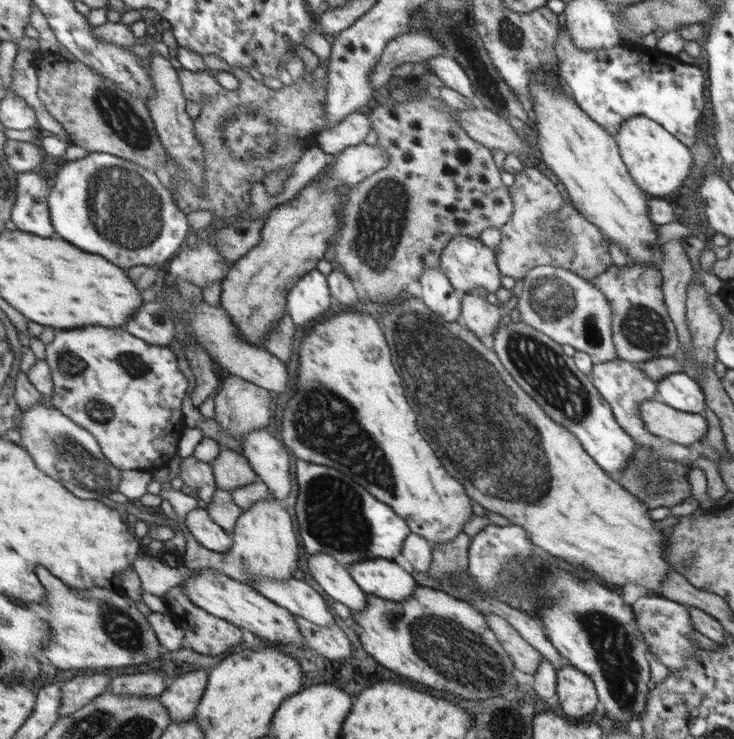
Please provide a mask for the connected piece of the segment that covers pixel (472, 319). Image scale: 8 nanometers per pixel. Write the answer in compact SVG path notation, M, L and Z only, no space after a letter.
M474 290L461 296L461 323L490 347L501 328L503 314L502 304L490 303L482 291Z

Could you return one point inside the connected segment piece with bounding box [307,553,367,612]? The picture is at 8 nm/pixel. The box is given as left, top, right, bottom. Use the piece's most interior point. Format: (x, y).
(335, 579)

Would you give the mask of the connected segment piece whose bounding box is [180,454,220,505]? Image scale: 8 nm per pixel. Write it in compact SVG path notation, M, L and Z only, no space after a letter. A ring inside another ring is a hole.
M193 454L182 462L180 476L186 489L199 488L198 496L208 505L214 504L213 498L220 486L217 483L213 463L204 462Z

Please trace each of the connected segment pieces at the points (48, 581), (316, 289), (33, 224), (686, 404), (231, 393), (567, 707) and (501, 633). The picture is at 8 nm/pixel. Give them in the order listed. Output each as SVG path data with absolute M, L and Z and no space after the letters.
M38 568L37 573L49 589L45 607L51 614L49 623L54 630L54 640L50 642L50 648L46 648L46 654L54 660L58 670L89 668L99 672L107 668L152 664L162 656L160 648L164 646L153 624L146 614L140 612L137 602L130 595L104 587L82 589L80 592L72 590L48 568Z
M318 269L302 276L294 288L290 290L287 306L289 317L295 326L306 332L306 330L311 330L310 326L314 324L310 320L318 320L322 316L328 316L332 303L330 296L327 276L320 273Z
M37 172L20 174L18 202L13 206L15 228L46 238L58 237L49 205L51 193L46 177Z
M686 372L670 374L657 382L659 394L656 400L681 412L702 414L707 407L704 390L697 380Z
M232 375L223 384L223 390L215 400L218 426L229 433L237 442L246 440L250 432L266 429L270 422L270 392L252 384L240 376Z
M569 662L556 671L560 708L572 719L588 716L600 696L596 682Z
M486 613L486 620L492 631L498 636L501 644L504 645L506 653L513 658L513 663L526 674L535 674L544 660L542 654L531 644L528 644L518 631L501 616Z

